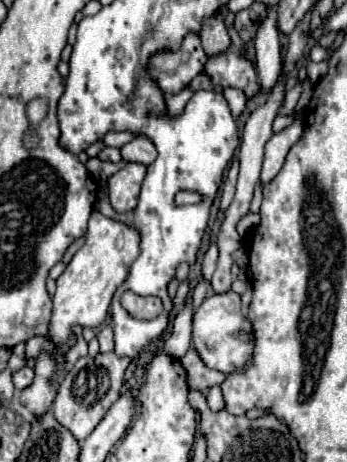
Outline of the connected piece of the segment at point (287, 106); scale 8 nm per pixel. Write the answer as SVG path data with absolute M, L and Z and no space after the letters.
M299 82L293 89L289 89L287 91L287 95L285 95L285 103L283 103L283 107L281 107L281 115L289 115L293 109L295 109L295 105L297 105L297 99L299 99L299 95L301 95L301 91L303 91L303 83Z

